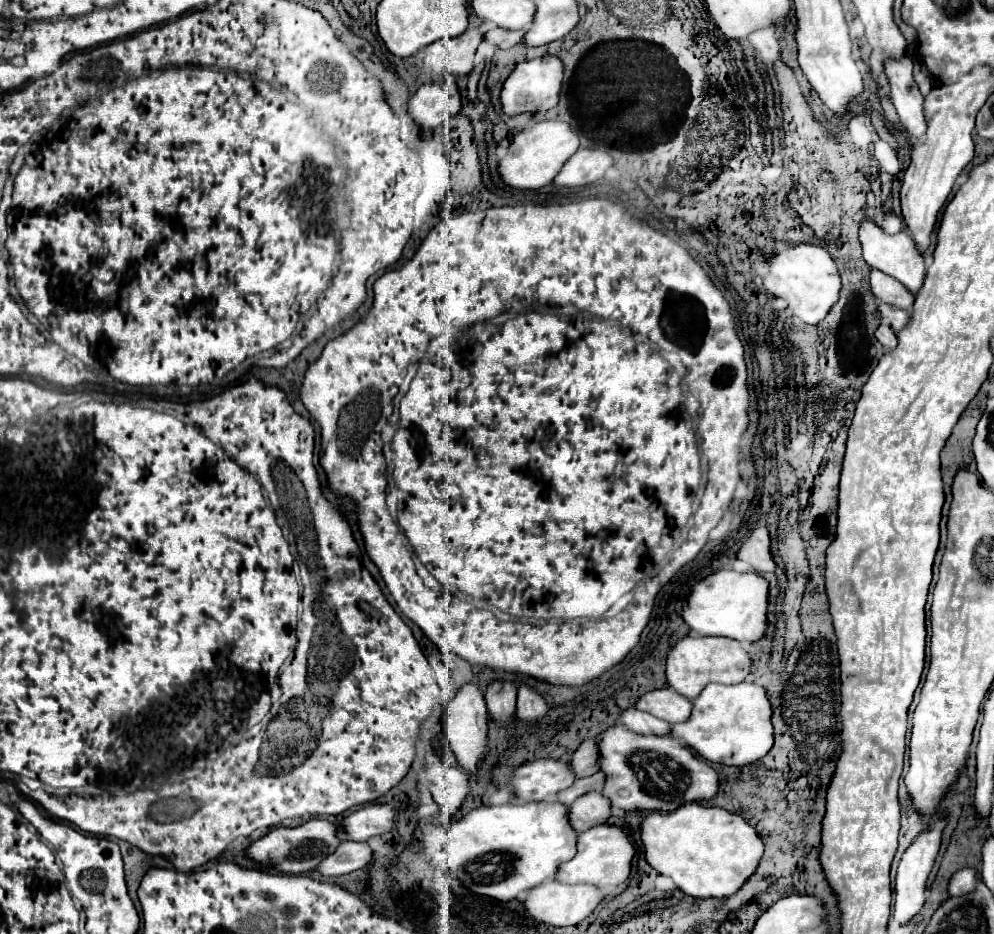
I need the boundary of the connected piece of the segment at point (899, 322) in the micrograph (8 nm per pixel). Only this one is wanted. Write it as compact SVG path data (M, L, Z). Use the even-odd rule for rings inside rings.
M882 303L882 305L880 305L880 315L882 315L882 321L884 321L886 325L890 325L894 331L904 329L904 327L908 325L908 319L910 319L908 311L896 309L896 307L888 305L888 303Z

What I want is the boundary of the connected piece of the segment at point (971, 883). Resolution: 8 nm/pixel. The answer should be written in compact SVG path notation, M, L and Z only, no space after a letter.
M960 869L958 873L952 875L948 891L950 891L952 897L956 897L956 895L968 895L968 893L972 893L976 889L976 883L978 883L976 869Z

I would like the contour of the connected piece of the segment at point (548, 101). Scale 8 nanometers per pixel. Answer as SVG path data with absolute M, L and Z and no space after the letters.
M544 55L532 61L524 61L516 65L510 77L504 83L500 101L506 115L520 115L520 113L546 113L558 103L558 95L562 89L564 77L564 63L556 55Z

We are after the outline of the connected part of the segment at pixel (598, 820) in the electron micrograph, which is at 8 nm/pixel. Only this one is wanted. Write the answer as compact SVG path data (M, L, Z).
M590 791L588 795L582 795L576 799L570 807L570 823L576 827L576 831L588 831L596 825L606 823L612 817L610 813L610 799L602 793Z

